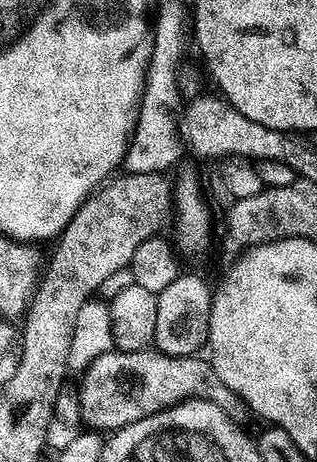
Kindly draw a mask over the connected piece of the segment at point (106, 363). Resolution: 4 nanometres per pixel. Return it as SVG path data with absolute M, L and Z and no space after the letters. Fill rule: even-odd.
M112 348L96 357L80 378L79 415L90 416L89 427L98 432L121 431L122 425L161 415L163 410L192 399L208 401L236 428L244 427L250 419L246 403L225 386L212 363L202 356L168 356L154 348L134 351Z

